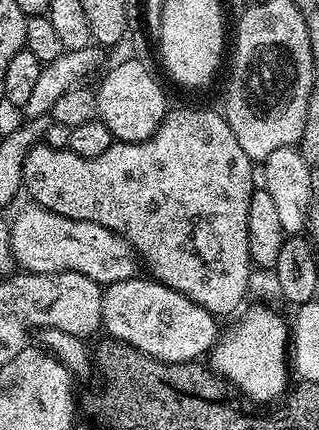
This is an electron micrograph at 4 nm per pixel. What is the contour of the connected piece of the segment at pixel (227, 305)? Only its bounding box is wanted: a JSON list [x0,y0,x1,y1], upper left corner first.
[23,107,257,317]

